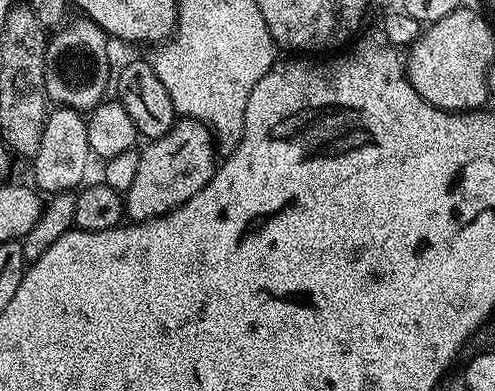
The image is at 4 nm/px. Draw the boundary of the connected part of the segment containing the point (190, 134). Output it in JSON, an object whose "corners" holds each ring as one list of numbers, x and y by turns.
{"corners":[[179,117,174,123,174,127,159,138,147,141,146,147,141,147,139,163,137,165,136,176,133,177,132,186,124,193,124,214,130,222,143,222,149,218,158,218,161,214,172,212,177,206,182,206,196,192,208,184,208,180,213,176,216,169,216,139,211,127,198,122,195,118]]}

